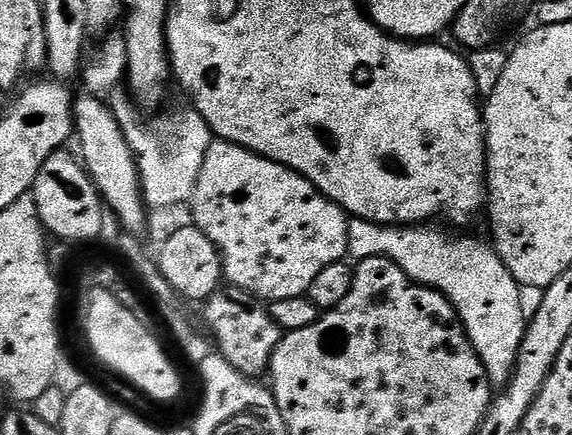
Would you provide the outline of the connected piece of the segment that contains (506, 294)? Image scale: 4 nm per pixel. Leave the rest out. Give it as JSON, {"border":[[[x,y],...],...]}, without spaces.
{"border":[[[352,218],[348,223],[347,257],[356,258],[357,263],[365,262],[368,258],[389,258],[391,262],[398,264],[398,268],[402,268],[402,272],[406,272],[411,282],[428,286],[446,296],[446,300],[450,300],[450,304],[456,309],[456,315],[460,317],[460,322],[468,333],[478,360],[482,360],[482,368],[486,368],[489,384],[494,388],[503,388],[512,379],[524,339],[526,310],[524,314],[524,298],[520,295],[522,287],[514,280],[510,268],[506,268],[506,264],[487,241],[484,243],[476,238],[448,238],[447,232],[436,226],[439,225],[379,226],[377,222]]]}

